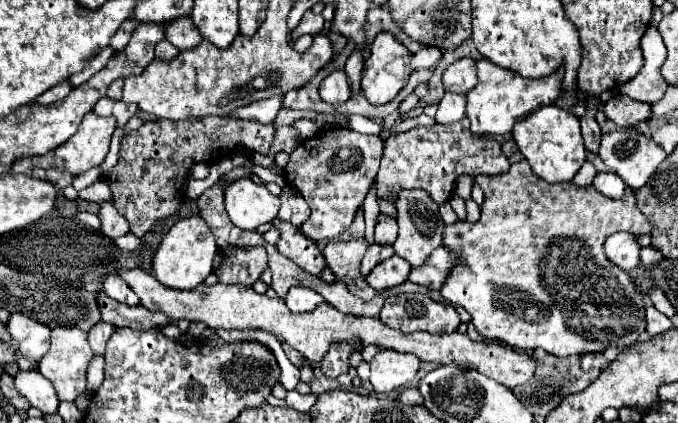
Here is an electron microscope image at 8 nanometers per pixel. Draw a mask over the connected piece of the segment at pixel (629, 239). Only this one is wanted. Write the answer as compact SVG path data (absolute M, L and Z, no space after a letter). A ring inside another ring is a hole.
M613 233L605 241L607 257L627 273L639 267L639 249L641 245L633 233Z

